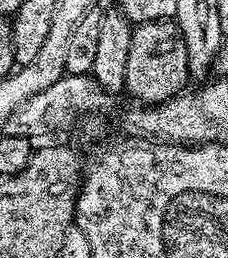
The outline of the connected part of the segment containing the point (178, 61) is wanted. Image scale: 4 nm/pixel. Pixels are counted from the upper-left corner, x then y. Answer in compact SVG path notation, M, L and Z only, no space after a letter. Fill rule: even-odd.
M173 19L144 22L134 28L128 49L127 93L131 92L143 105L163 104L187 87L186 76L191 75L184 38Z

